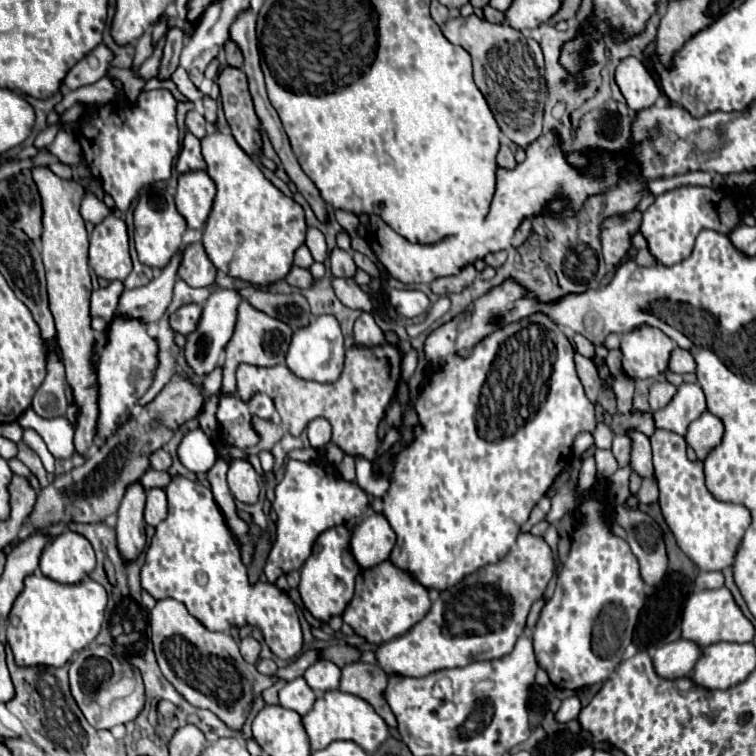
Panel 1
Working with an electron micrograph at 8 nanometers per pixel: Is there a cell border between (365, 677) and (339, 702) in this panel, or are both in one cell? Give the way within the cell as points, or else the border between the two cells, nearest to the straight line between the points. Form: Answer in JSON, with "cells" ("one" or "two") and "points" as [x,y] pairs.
{"cells":"two","points":[[338,689],[342,693],[356,695],[356,697],[360,697],[360,699],[368,702],[372,709],[384,719],[391,730]]}

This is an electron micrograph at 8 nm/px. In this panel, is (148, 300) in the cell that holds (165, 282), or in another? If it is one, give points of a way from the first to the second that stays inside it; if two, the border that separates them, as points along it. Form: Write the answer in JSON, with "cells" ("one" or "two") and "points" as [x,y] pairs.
{"cells":"one","points":[[161,294]]}

